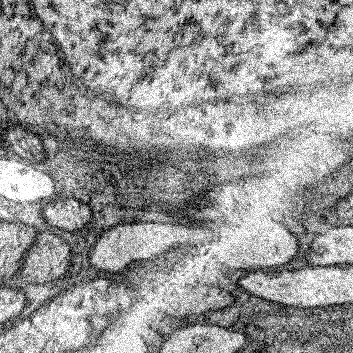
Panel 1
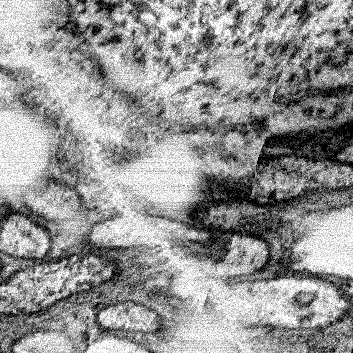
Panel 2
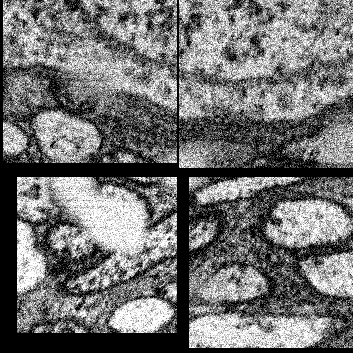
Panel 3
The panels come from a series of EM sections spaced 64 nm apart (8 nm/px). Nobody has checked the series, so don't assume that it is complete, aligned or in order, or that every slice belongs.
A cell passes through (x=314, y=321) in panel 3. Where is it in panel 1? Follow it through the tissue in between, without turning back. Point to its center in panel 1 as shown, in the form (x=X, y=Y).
(x=202, y=345)

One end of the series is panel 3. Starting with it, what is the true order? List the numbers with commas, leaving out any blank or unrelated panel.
3, 2, 1

